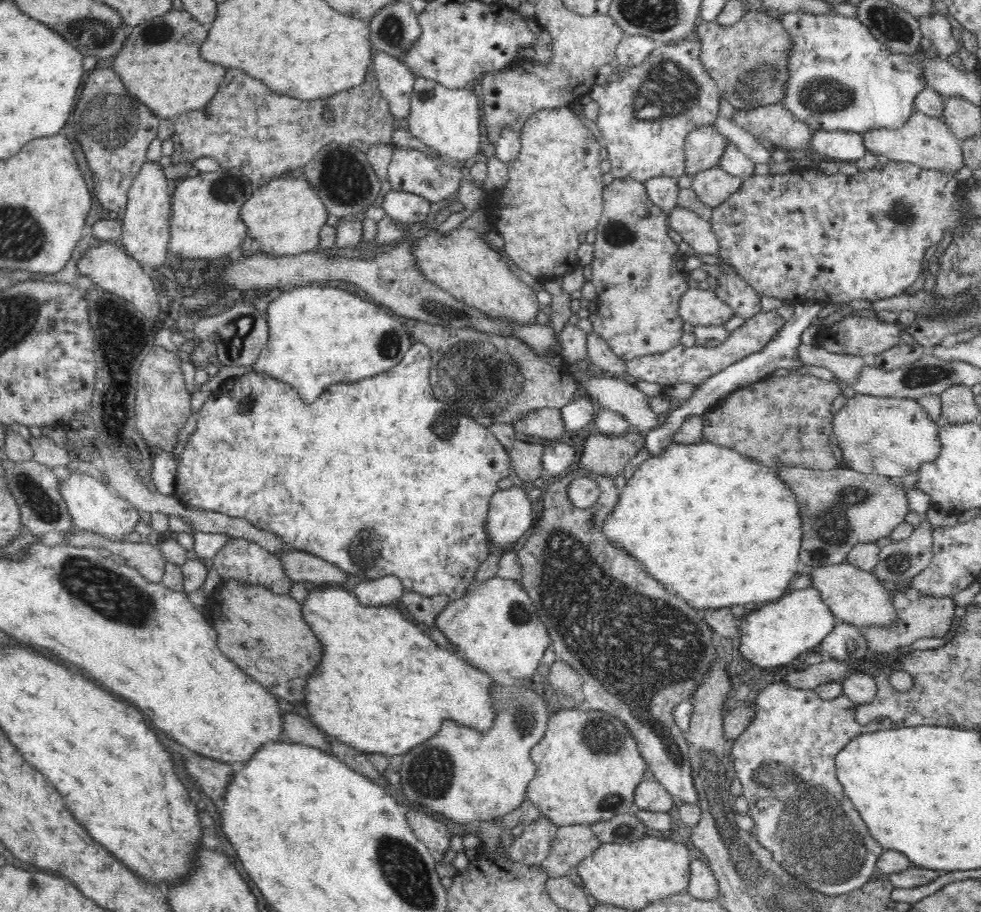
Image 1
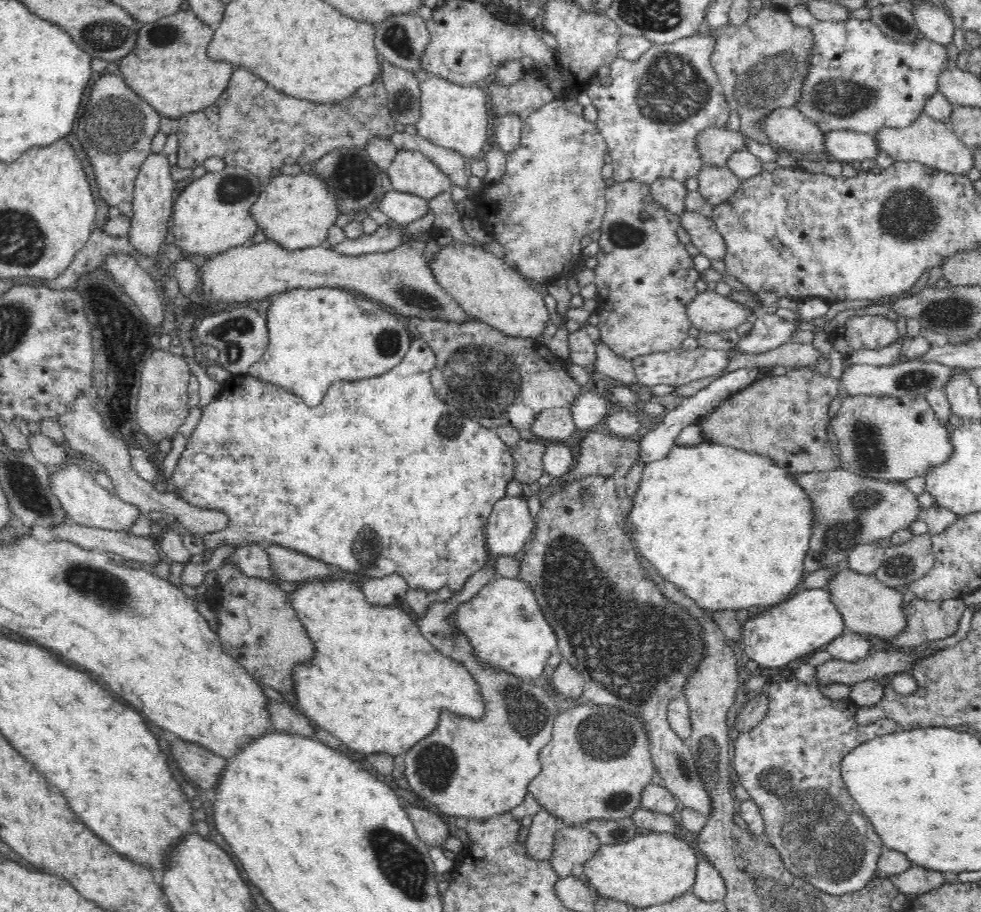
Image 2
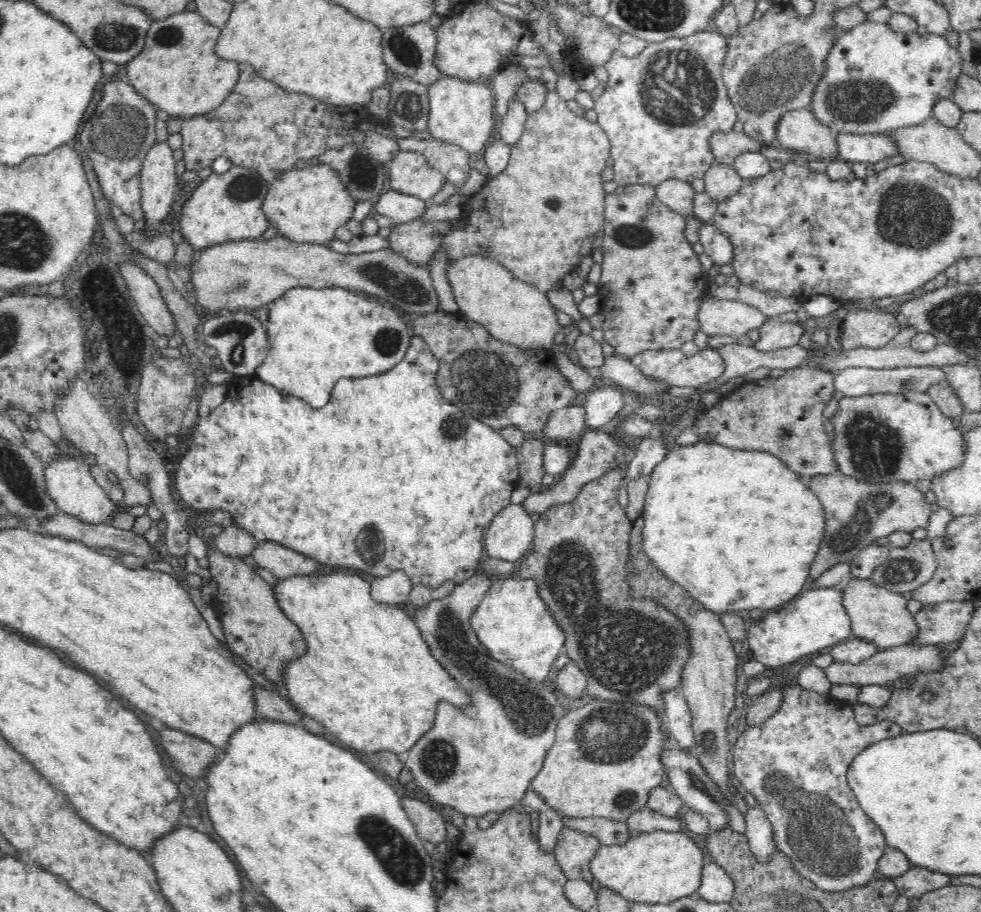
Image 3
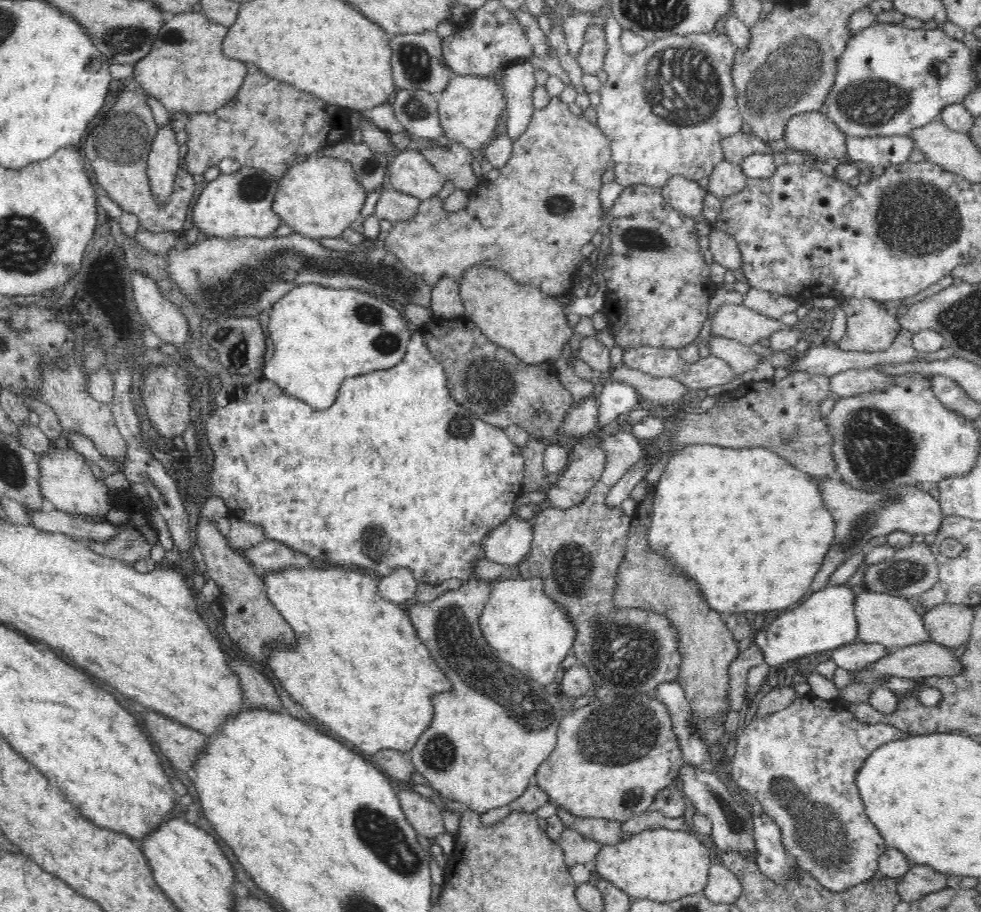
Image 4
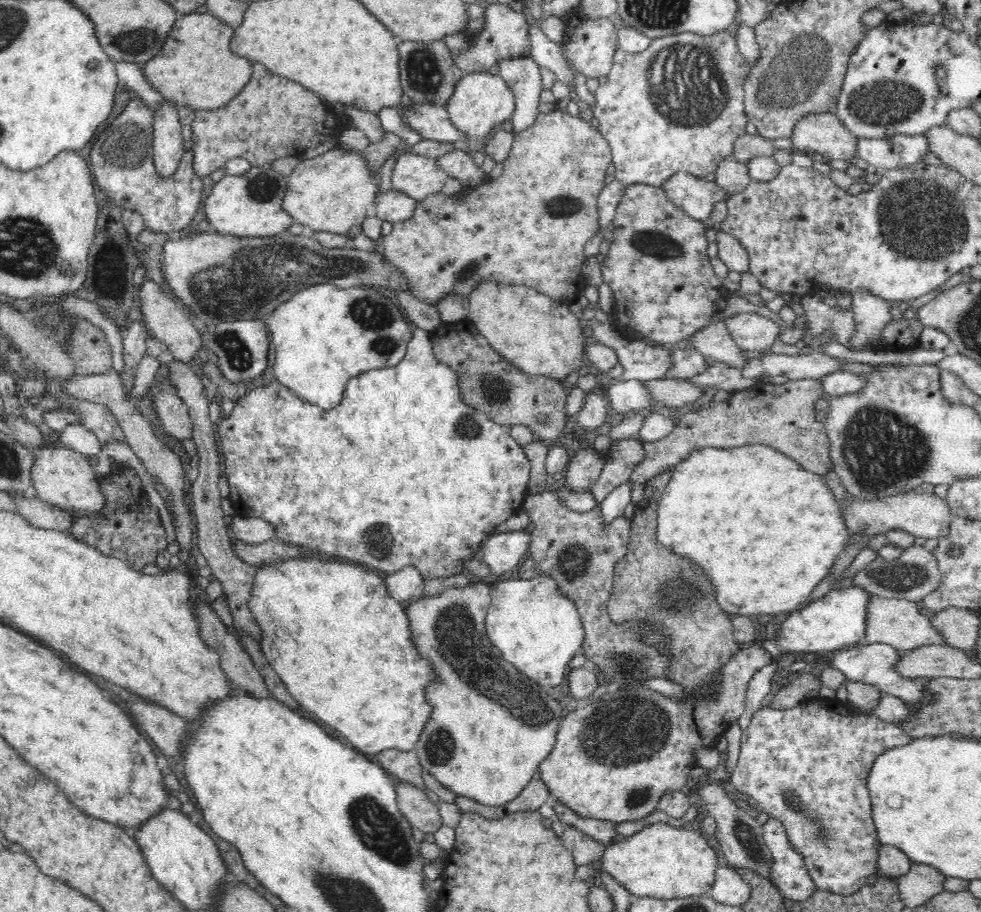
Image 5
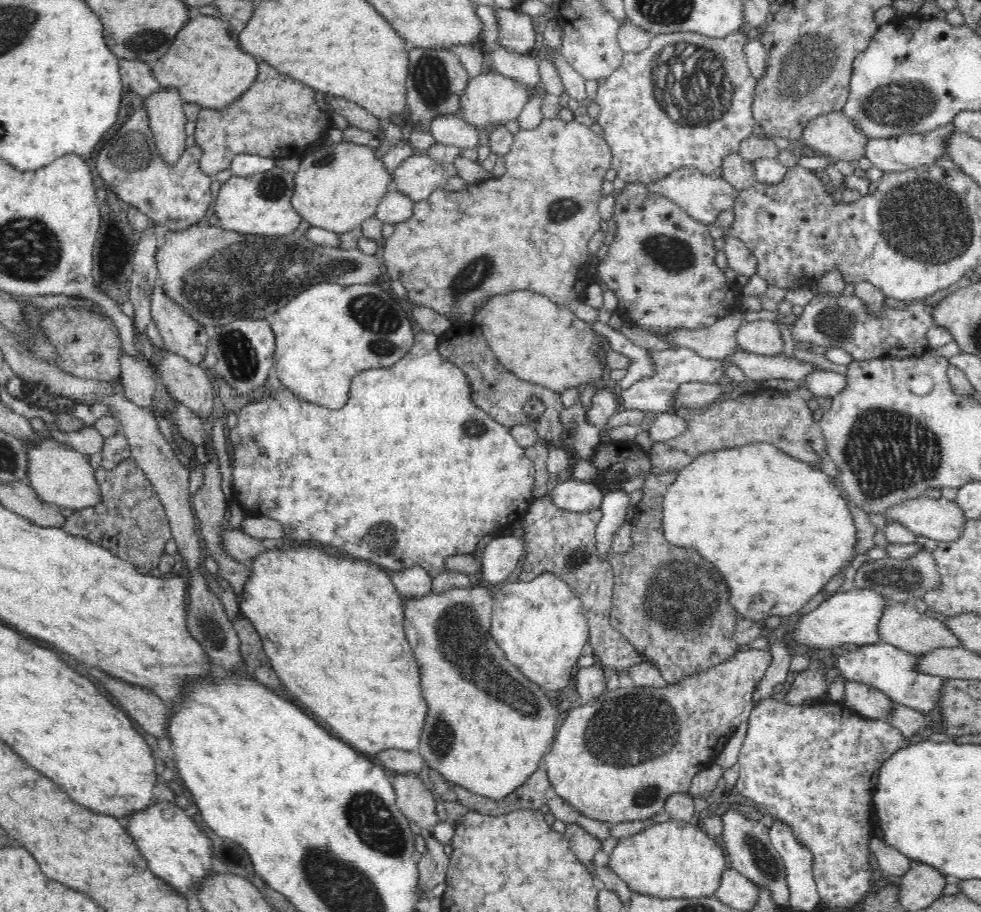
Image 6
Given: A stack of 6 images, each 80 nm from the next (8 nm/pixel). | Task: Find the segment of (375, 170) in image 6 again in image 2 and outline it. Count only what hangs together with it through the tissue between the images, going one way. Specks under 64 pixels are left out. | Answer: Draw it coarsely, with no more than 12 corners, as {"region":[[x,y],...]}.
{"region":[[277,173],[247,212],[286,252],[324,246],[338,195]]}

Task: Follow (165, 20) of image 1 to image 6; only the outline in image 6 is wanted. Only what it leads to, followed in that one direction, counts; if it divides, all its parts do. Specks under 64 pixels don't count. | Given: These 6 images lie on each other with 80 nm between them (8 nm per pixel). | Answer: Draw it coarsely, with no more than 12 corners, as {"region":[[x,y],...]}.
{"region":[[193,13],[151,76],[222,109],[254,82],[240,26]]}

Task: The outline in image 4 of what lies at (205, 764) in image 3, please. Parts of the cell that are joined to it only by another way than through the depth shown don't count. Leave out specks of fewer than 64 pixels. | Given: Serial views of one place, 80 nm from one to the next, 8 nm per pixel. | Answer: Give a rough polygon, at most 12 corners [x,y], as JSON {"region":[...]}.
{"region":[[152,710],[140,720],[176,768],[193,768],[206,736]]}

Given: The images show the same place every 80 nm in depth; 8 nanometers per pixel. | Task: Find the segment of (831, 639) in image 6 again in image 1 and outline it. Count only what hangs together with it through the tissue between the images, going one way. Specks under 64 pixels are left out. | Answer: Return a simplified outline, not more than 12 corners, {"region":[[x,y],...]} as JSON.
{"region":[[818,590],[738,619],[746,665],[788,664],[837,619]]}

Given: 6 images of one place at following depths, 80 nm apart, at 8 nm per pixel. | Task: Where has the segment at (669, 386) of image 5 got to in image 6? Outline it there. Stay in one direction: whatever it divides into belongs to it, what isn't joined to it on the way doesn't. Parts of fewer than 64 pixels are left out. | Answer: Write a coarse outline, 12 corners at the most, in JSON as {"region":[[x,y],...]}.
{"region":[[718,383],[678,386],[675,407],[701,410],[723,399]]}

